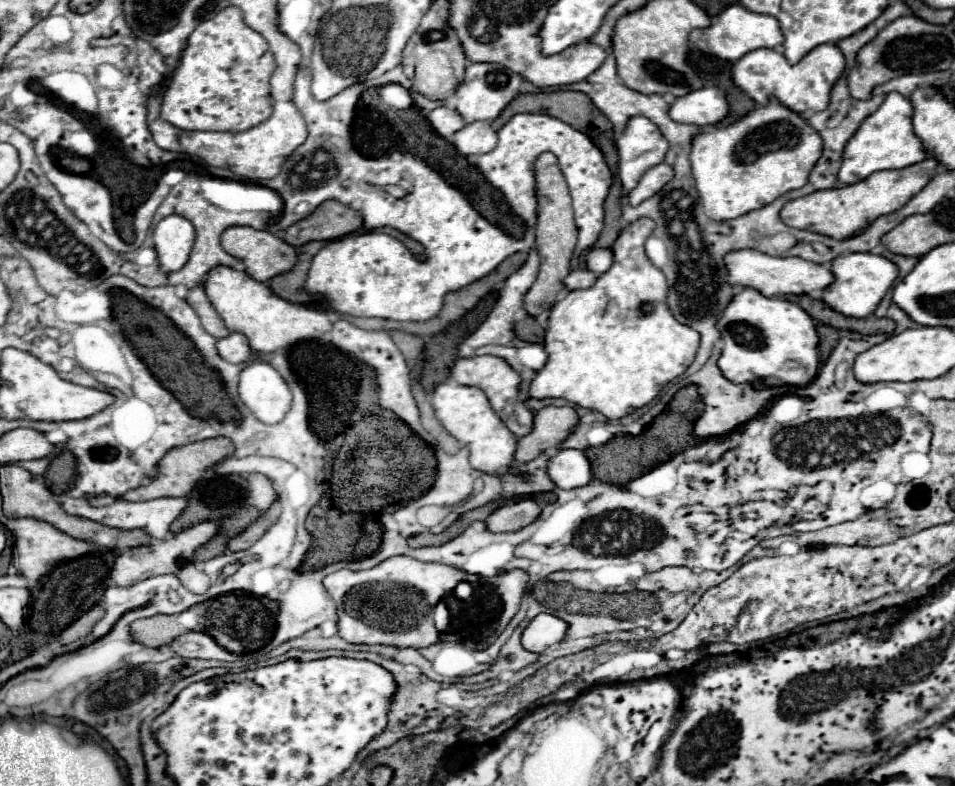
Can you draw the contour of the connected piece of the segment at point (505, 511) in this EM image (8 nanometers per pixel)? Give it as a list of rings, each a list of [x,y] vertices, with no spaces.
[[[520,498],[518,502],[512,502],[494,510],[488,516],[486,526],[490,532],[516,532],[526,528],[534,520],[538,520],[540,514],[542,514],[542,508],[534,500]]]

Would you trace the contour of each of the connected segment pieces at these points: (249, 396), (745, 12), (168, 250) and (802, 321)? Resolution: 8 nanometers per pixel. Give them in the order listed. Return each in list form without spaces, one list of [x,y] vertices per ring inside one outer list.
[[[252,362],[242,370],[238,392],[242,402],[264,424],[278,424],[292,406],[290,386],[266,362]]]
[[[740,4],[728,6],[724,12],[720,12],[716,18],[712,18],[712,24],[702,30],[694,30],[690,34],[690,42],[702,50],[704,54],[716,56],[720,60],[736,62],[746,52],[752,52],[754,48],[778,48],[784,44],[784,36],[780,30],[780,24],[774,16],[752,12]]]
[[[172,214],[160,220],[154,228],[154,248],[162,272],[180,270],[194,246],[194,226],[184,216]]]
[[[754,288],[740,290],[718,320],[724,350],[718,360],[722,374],[734,382],[760,382],[764,386],[806,386],[820,370],[820,338],[814,318],[794,302],[766,298]]]

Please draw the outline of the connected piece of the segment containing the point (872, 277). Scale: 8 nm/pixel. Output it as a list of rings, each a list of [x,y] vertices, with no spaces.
[[[854,252],[838,256],[838,260],[832,262],[830,270],[834,272],[836,280],[834,284],[830,284],[830,288],[822,292],[822,300],[826,300],[826,304],[830,304],[830,308],[834,308],[836,312],[854,318],[872,316],[900,272],[892,260],[886,260],[884,256],[874,256],[870,252]]]

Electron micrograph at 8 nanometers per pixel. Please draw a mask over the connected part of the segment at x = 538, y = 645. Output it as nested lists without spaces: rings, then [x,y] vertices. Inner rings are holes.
[[[538,614],[522,634],[522,646],[530,652],[542,652],[544,648],[562,642],[568,632],[568,624],[554,614]]]

